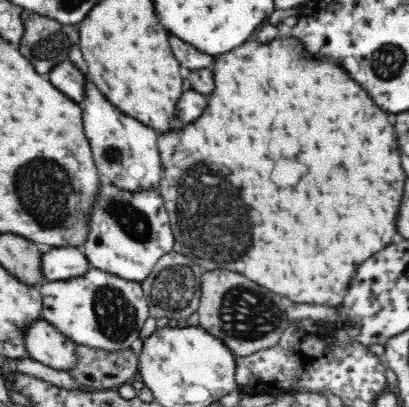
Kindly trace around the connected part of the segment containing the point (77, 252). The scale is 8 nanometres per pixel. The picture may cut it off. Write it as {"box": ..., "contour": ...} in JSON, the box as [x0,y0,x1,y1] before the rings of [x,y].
{"box":[43,248,92,282],"contour":[[[78,248],[50,249],[43,261],[47,282],[83,277],[92,268],[86,253]]]}

